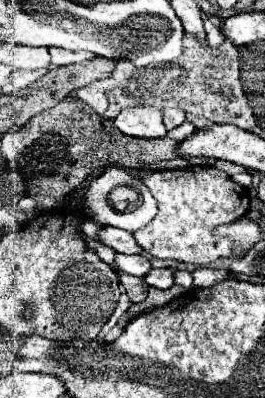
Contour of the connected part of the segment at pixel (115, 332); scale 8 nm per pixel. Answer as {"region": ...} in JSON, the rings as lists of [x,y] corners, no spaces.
{"region":[[[173,285],[173,287],[165,289],[165,291],[163,291],[163,289],[157,289],[157,287],[149,287],[147,299],[145,299],[143,303],[131,305],[131,309],[129,309],[129,311],[119,319],[119,323],[107,333],[107,343],[115,341],[135,317],[139,317],[139,315],[143,315],[143,313],[149,313],[149,311],[153,311],[153,309],[157,309],[157,307],[163,307],[165,303],[177,299],[177,297],[183,295],[183,293],[185,293],[185,289],[183,289],[181,285]]]}

